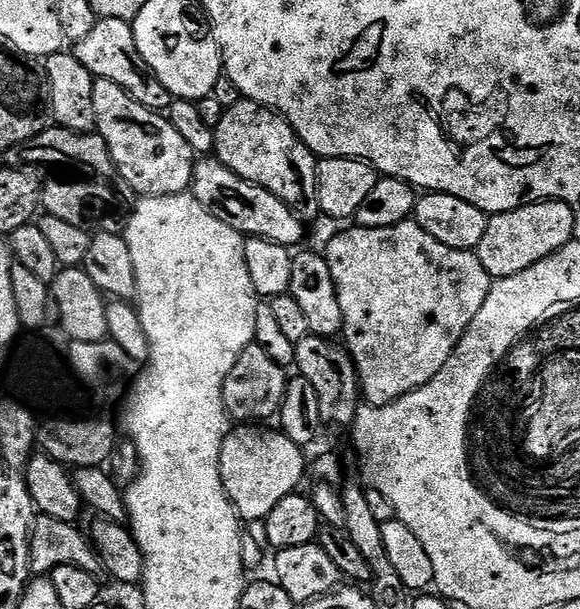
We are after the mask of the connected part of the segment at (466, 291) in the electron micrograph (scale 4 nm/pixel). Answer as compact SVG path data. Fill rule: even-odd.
M414 218L406 219L405 222L397 225L389 225L385 229L369 229L358 225L348 227L351 227L348 231L343 231L328 241L325 254L329 273L333 273L337 301L341 301L341 313L343 314L341 335L342 338L347 338L345 346L351 353L351 360L355 362L356 369L359 370L362 398L372 407L383 407L386 403L391 403L394 399L399 399L403 395L417 390L418 387L423 387L429 381L433 381L433 377L437 377L437 373L441 373L445 361L449 361L453 349L457 349L463 331L469 329L473 317L477 317L477 313L481 313L481 305L485 305L485 297L489 297L489 289L493 280L489 273L485 273L485 265L481 265L475 251L449 249L449 245L441 245L441 241L437 241L437 237L429 237L429 233L425 233L425 229L421 229L421 225L417 225Z

